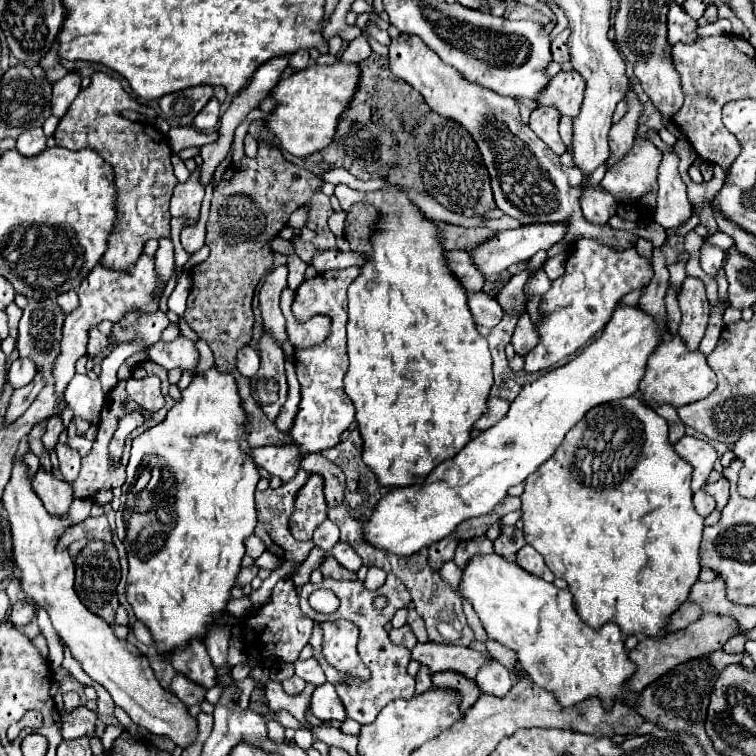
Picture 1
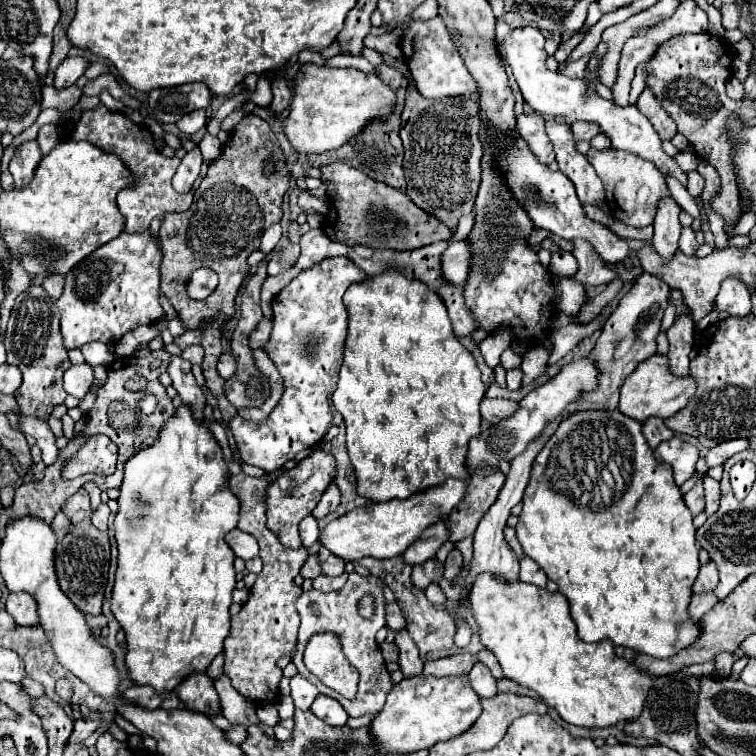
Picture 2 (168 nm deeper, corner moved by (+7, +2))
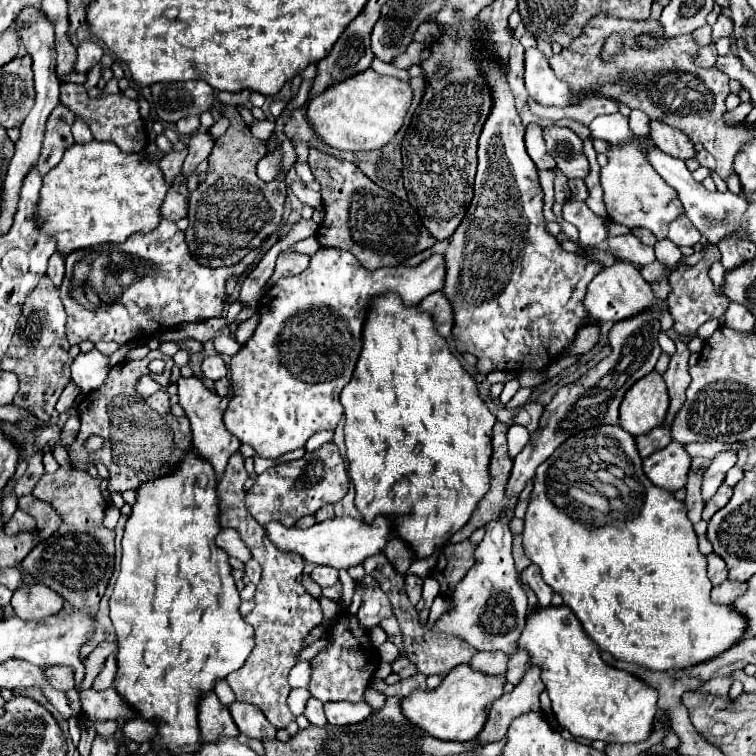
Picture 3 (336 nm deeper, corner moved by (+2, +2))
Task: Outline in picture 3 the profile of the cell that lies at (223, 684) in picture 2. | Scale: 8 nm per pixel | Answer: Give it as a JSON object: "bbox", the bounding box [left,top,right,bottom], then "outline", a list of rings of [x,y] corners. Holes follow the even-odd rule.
{"bbox":[229,701,277,741],"outline":[[[235,701],[229,707],[229,711],[231,711],[231,717],[233,717],[237,729],[243,735],[247,735],[249,739],[259,739],[259,741],[275,739],[277,729],[273,729],[273,725],[269,725],[269,721],[265,721],[263,713],[255,705]]]}

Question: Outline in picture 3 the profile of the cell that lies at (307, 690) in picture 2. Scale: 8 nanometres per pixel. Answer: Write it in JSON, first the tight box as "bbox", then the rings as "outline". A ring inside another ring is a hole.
{"bbox":[305,697,327,727],"outline":[[[315,697],[309,699],[309,703],[307,703],[307,707],[305,707],[305,717],[307,717],[313,725],[317,725],[317,727],[325,727],[325,725],[327,725],[327,719],[325,719],[325,713],[323,713],[323,703],[317,701]]]}

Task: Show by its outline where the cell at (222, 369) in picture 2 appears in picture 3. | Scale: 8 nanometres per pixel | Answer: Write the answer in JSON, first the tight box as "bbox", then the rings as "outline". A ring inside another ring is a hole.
{"bbox":[201,355,227,381],"outline":[[[213,355],[213,357],[205,357],[203,359],[203,365],[201,365],[201,371],[207,379],[211,381],[217,381],[221,377],[227,375],[227,365],[223,363],[221,355]]]}

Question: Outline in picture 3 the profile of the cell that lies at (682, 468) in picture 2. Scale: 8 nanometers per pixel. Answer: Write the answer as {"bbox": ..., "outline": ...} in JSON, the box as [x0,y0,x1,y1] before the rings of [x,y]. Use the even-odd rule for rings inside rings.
{"bbox":[643,443,691,493],"outline":[[[669,443],[665,449],[643,459],[643,471],[653,485],[675,493],[685,487],[685,477],[689,473],[691,457],[683,445]]]}

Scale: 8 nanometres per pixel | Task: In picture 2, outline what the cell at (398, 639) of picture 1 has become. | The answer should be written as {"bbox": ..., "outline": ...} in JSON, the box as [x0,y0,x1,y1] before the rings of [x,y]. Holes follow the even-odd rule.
{"bbox":[380,641,398,663],"outline":[[[388,641],[380,643],[380,651],[384,653],[384,659],[386,659],[386,663],[398,661],[398,647],[396,647],[396,643],[394,643],[394,641],[392,641],[392,643],[388,643]]]}

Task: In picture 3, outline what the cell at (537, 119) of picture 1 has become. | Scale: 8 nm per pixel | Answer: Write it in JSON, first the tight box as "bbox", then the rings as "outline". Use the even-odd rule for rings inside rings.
{"bbox":[525,125,555,169],"outline":[[[529,125],[527,127],[525,147],[527,147],[527,153],[533,159],[537,169],[555,169],[555,161],[553,161],[553,157],[545,149],[543,129],[539,125]]]}

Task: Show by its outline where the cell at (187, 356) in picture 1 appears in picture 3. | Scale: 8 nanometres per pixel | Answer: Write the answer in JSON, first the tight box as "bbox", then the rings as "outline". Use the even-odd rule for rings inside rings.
{"bbox":[179,377,241,481],"outline":[[[187,377],[187,379],[179,379],[179,405],[185,409],[185,415],[187,419],[191,421],[191,433],[193,433],[193,451],[205,459],[207,463],[211,463],[211,467],[215,469],[215,475],[217,475],[217,481],[223,477],[223,471],[227,467],[227,461],[229,457],[241,447],[239,439],[229,433],[225,429],[225,423],[223,423],[223,413],[227,409],[227,403],[229,399],[227,397],[219,397],[219,395],[213,395],[197,377]]]}

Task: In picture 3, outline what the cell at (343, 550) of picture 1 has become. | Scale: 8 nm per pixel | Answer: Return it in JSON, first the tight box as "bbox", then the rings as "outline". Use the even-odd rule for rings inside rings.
{"bbox":[309,565,339,587],"outline":[[[317,565],[317,567],[311,571],[309,577],[311,577],[319,587],[331,587],[331,585],[335,585],[335,583],[339,581],[337,569],[325,567],[325,565]]]}

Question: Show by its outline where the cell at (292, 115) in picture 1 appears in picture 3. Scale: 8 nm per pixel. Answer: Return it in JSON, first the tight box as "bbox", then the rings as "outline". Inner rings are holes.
{"bbox":[307,69,413,151],"outline":[[[373,69],[341,81],[325,93],[313,97],[307,105],[307,119],[325,145],[341,151],[373,151],[387,145],[401,129],[413,91],[409,83],[395,77],[381,77]]]}

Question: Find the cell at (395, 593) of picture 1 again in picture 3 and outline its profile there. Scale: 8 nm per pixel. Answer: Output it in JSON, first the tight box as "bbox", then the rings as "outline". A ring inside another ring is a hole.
{"bbox":[309,613,379,703],"outline":[[[343,613],[343,617],[337,617],[327,633],[331,641],[329,647],[311,661],[313,675],[311,675],[309,691],[321,703],[329,703],[329,701],[359,703],[363,701],[363,691],[365,687],[371,685],[371,677],[379,665],[377,651],[373,651],[369,641],[369,633],[359,627],[357,617],[351,617],[347,613]]]}

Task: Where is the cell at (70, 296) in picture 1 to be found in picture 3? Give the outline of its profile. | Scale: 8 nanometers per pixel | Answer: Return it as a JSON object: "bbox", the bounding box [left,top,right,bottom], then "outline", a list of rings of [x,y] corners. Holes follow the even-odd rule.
{"bbox":[47,253,65,287],"outline":[[[53,253],[51,259],[49,259],[49,265],[47,265],[47,275],[49,279],[59,287],[61,281],[63,281],[63,275],[65,275],[65,257],[61,253]]]}

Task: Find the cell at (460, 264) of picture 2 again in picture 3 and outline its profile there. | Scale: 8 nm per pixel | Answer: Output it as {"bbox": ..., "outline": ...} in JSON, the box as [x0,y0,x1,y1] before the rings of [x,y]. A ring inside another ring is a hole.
{"bbox":[225,249,445,459],"outline":[[[321,249],[311,257],[309,267],[295,277],[281,277],[259,301],[259,325],[253,337],[231,357],[231,401],[225,411],[227,429],[239,437],[241,443],[251,445],[259,457],[277,459],[289,451],[301,449],[311,435],[323,429],[335,429],[343,417],[339,395],[351,381],[355,363],[361,353],[361,333],[371,299],[381,293],[397,293],[405,307],[417,305],[429,293],[441,291],[445,279],[443,255],[431,255],[415,267],[381,267],[373,273],[365,269],[349,251]],[[299,377],[319,377],[315,383],[301,381]]]}

